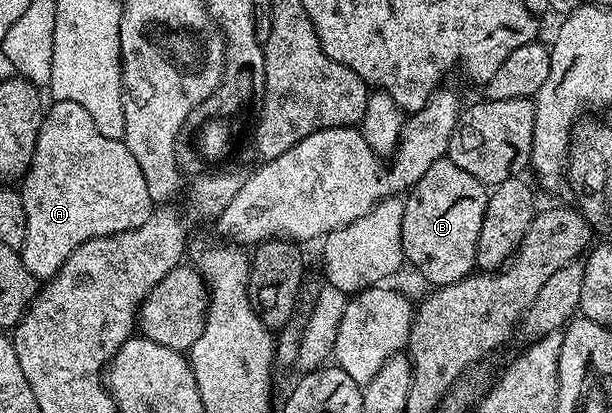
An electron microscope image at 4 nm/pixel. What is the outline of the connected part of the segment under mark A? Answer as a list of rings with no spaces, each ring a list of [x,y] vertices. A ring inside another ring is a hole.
[[[73,100],[50,103],[39,129],[33,160],[26,174],[22,175],[21,182],[26,223],[21,257],[25,268],[36,280],[54,276],[81,244],[145,224],[153,209],[145,176],[141,168],[137,168],[133,152],[129,152],[120,139],[101,136],[97,124],[93,124],[93,116],[89,116],[81,104],[73,104]]]

